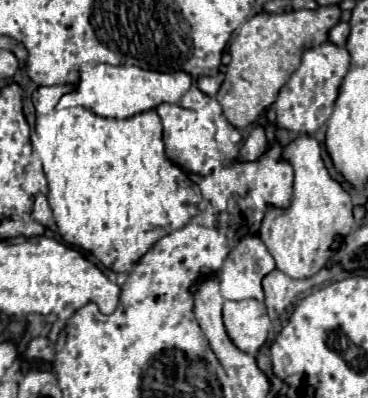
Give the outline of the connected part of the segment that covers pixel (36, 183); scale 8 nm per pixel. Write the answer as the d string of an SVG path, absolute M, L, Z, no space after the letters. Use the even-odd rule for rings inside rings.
M36 164L38 168L36 170L26 170L26 180L24 180L24 190L32 196L36 192L42 192L46 194L46 182L44 182L44 176L42 176L42 170L40 170L40 164Z

